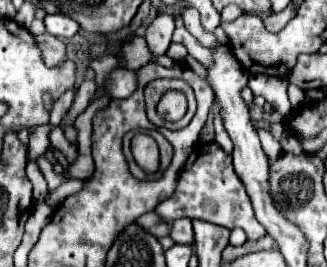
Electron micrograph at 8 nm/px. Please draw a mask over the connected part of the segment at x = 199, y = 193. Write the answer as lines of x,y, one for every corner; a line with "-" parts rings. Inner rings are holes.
196,145
178,177
174,195
164,199
156,207
156,213
168,223
180,217
190,217
204,219
228,229
242,227
248,240
257,240
266,235
266,230
254,217
250,197
246,195
246,189
232,167
232,157
228,157
220,145

